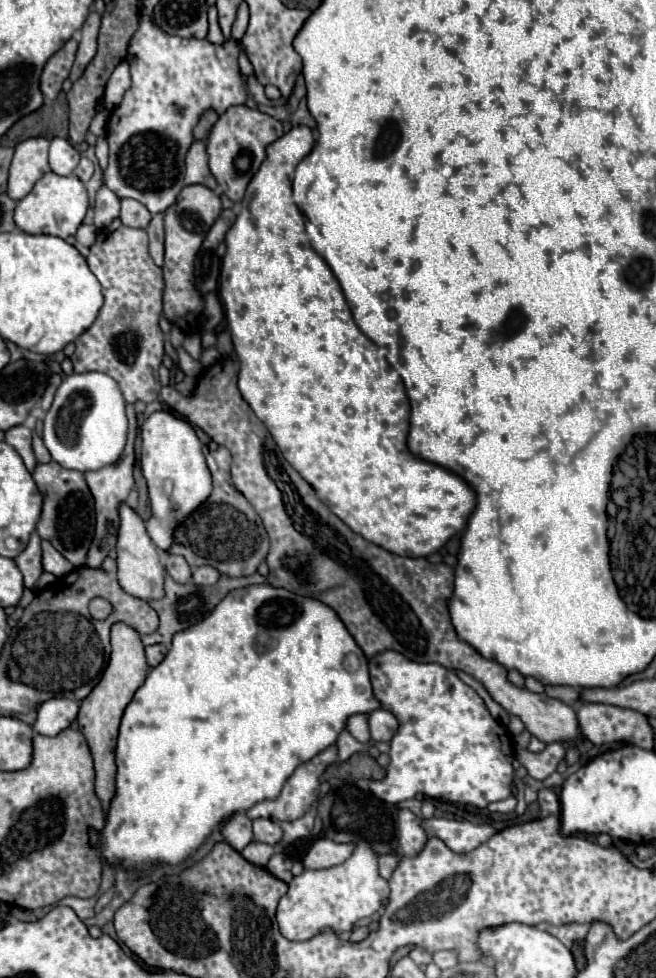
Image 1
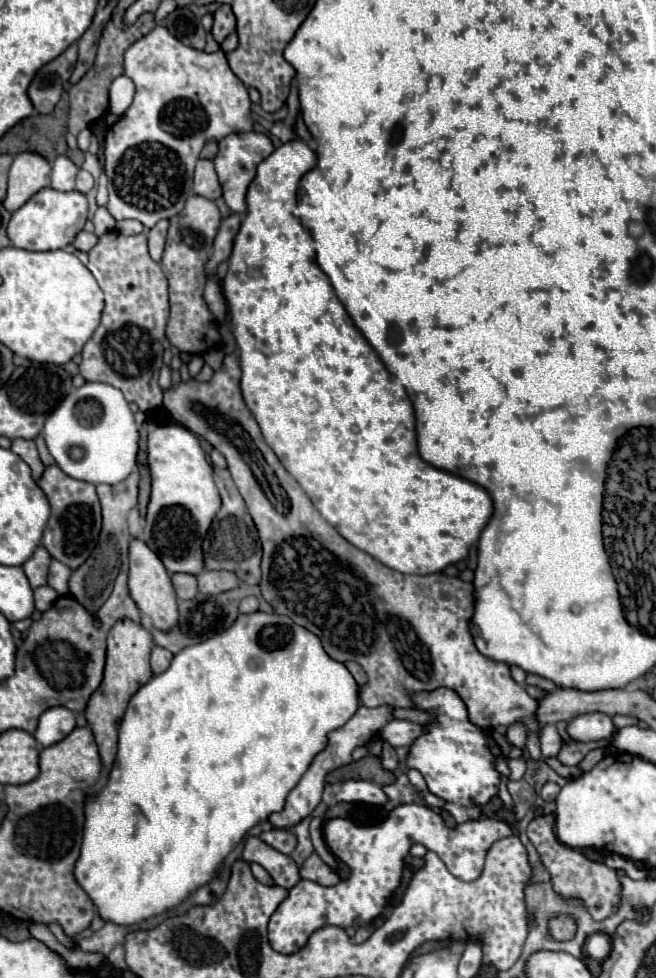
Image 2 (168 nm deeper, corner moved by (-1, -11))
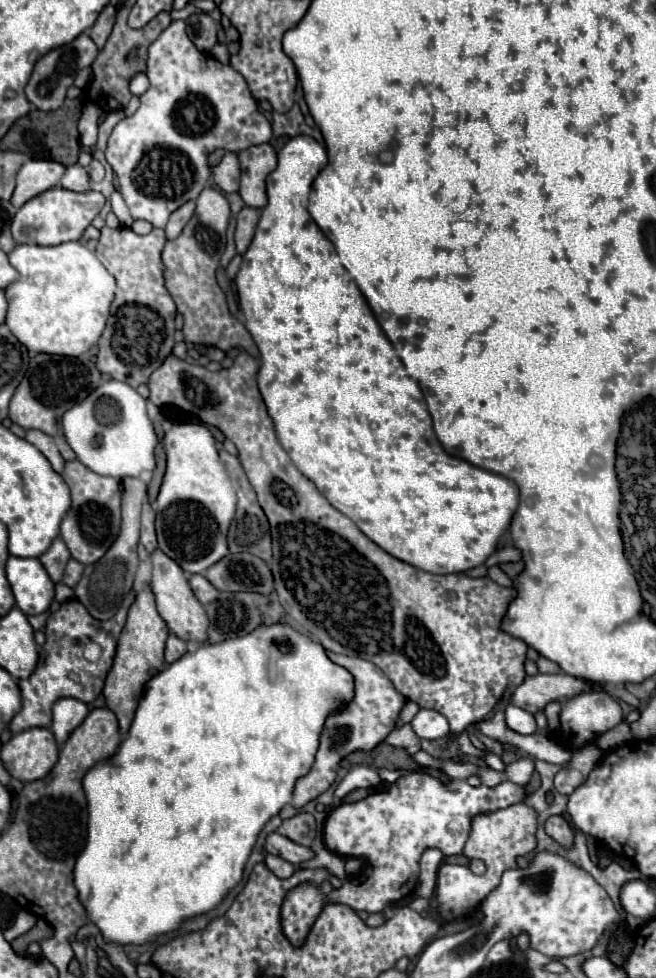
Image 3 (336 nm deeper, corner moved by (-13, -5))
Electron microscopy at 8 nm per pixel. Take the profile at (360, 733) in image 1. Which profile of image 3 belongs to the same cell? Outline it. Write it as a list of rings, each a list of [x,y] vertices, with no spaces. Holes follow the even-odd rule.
[[[327,651],[327,653],[335,663],[347,667],[351,671],[351,675],[355,677],[355,697],[347,705],[347,709],[327,717],[325,729],[321,733],[321,745],[315,755],[315,763],[313,763],[311,771],[305,777],[301,777],[295,785],[295,793],[291,799],[291,805],[295,809],[301,809],[303,805],[313,801],[321,793],[325,793],[335,783],[337,767],[343,757],[347,757],[353,751],[371,751],[377,743],[381,743],[395,729],[399,711],[405,705],[405,697],[395,691],[391,681],[371,661],[365,661],[359,657],[347,657],[347,655],[331,655],[331,651]]]

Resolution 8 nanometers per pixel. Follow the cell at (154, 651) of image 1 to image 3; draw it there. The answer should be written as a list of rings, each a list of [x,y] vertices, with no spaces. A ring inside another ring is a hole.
[[[171,633],[167,639],[167,647],[165,647],[165,661],[171,665],[171,663],[179,661],[185,653],[187,653],[187,643]]]

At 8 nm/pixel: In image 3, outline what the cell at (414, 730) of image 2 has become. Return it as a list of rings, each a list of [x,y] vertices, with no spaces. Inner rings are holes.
[[[419,709],[411,721],[411,727],[419,739],[441,739],[449,735],[447,719],[431,709]]]

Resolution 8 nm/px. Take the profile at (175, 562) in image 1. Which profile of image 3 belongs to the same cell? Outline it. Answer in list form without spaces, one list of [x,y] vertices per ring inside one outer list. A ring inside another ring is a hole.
[[[191,575],[191,577],[189,577],[189,585],[191,585],[195,597],[197,597],[203,605],[209,603],[209,601],[213,601],[213,599],[217,599],[217,595],[219,595],[219,591],[217,591],[203,575]]]

